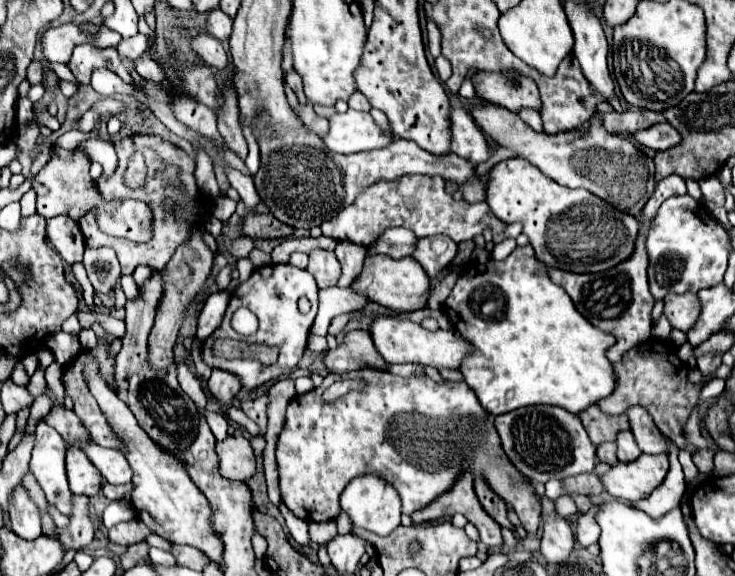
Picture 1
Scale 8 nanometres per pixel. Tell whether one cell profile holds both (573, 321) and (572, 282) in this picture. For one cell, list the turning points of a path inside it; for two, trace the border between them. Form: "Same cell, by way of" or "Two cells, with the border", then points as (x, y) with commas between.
Two cells, with the border (549, 268), (550, 279), (567, 291), (576, 309), (594, 327), (615, 337), (614, 345), (606, 353), (606, 357), (613, 364)

